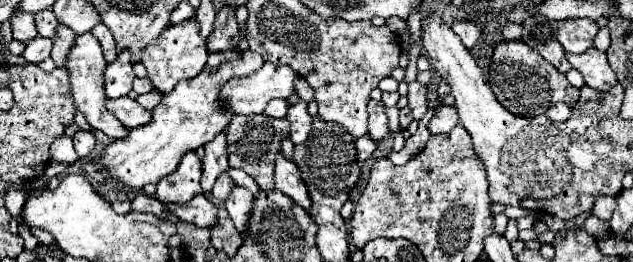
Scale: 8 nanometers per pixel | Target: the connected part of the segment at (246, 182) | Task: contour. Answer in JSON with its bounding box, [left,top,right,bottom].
[228,168,259,195]

